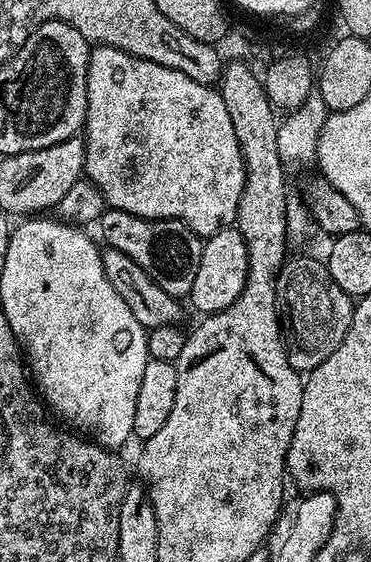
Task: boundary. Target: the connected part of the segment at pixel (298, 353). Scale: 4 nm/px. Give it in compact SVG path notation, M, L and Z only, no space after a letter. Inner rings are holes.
M298 257L287 260L278 275L279 286L284 287L284 313L290 316L288 321L288 337L294 341L285 342L288 363L303 375L310 374L340 343L344 343L344 335L348 335L348 327L352 323L355 298L349 297L332 279L325 264L314 257Z

